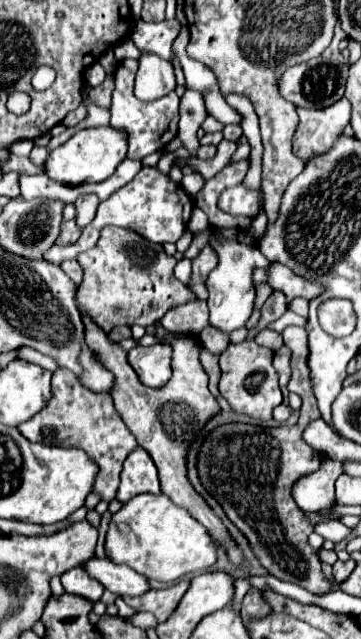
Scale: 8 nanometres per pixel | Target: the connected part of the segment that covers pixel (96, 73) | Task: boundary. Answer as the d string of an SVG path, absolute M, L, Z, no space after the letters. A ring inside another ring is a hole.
M93 62L91 68L87 70L85 78L87 78L87 82L89 82L91 86L99 86L99 84L103 84L103 80L107 78L107 74L105 74L105 70L103 70L103 66L101 66L99 62Z

